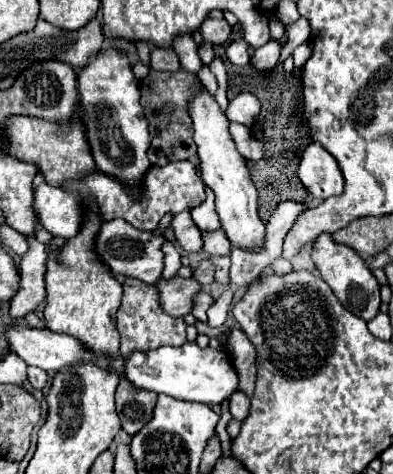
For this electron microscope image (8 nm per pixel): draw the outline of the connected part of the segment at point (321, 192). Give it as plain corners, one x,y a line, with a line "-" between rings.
310,143
300,153
296,173
306,191
316,199
324,201
344,191
344,177
340,175
340,169
336,169
336,159
332,159
318,143

